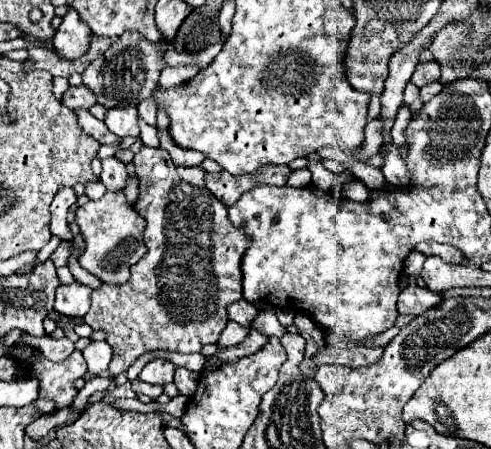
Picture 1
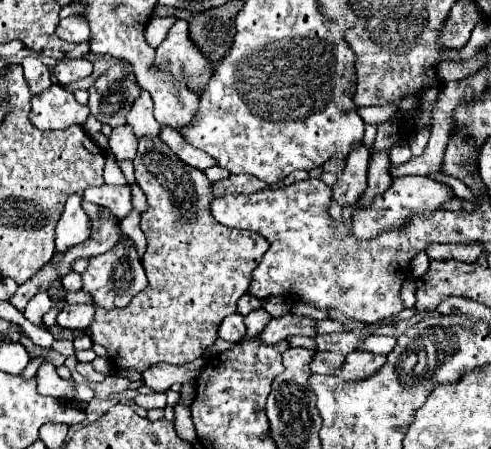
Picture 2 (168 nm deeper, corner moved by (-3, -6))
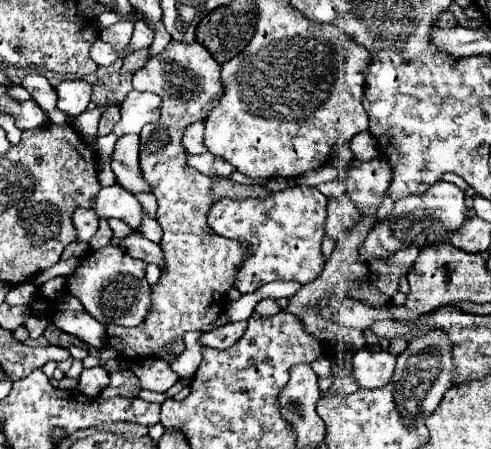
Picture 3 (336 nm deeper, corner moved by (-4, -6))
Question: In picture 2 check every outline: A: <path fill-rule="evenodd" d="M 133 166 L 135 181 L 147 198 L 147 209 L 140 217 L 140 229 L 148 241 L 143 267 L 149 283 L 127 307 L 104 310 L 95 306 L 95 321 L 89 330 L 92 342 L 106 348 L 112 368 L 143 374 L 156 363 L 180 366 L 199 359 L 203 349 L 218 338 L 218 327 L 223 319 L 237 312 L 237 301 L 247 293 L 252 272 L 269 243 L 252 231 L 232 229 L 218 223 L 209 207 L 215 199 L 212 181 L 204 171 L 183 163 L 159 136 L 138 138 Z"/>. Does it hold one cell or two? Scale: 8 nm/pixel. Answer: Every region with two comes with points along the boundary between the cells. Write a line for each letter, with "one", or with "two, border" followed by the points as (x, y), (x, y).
A: one

